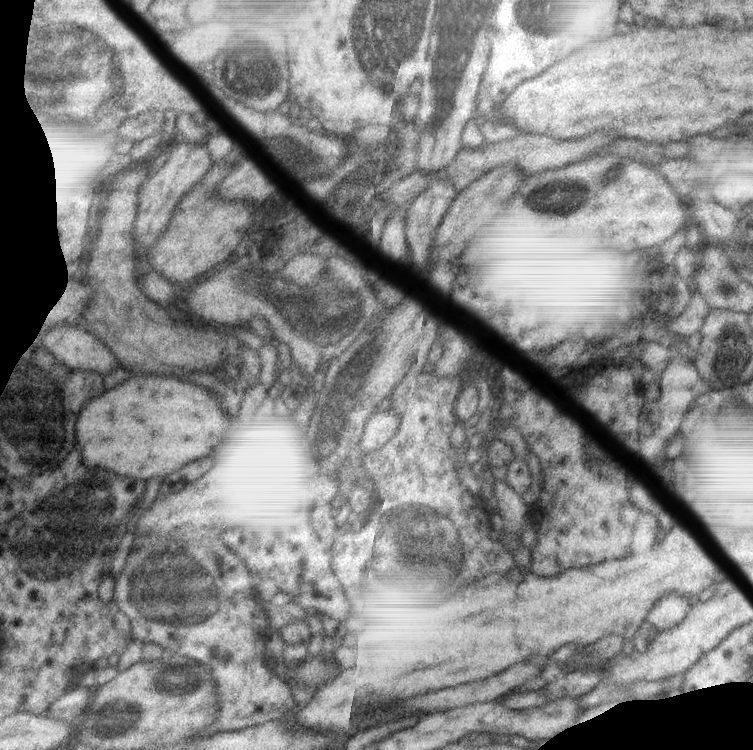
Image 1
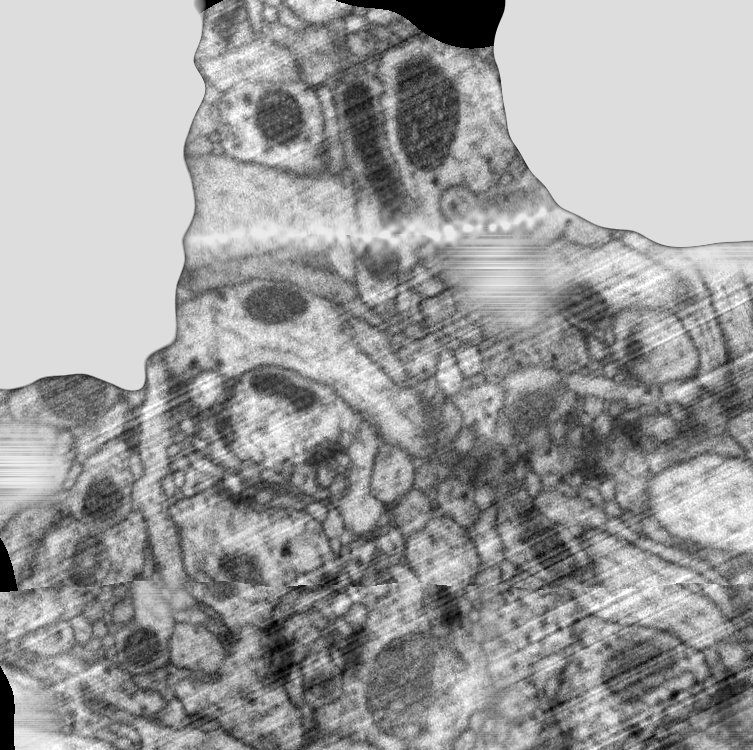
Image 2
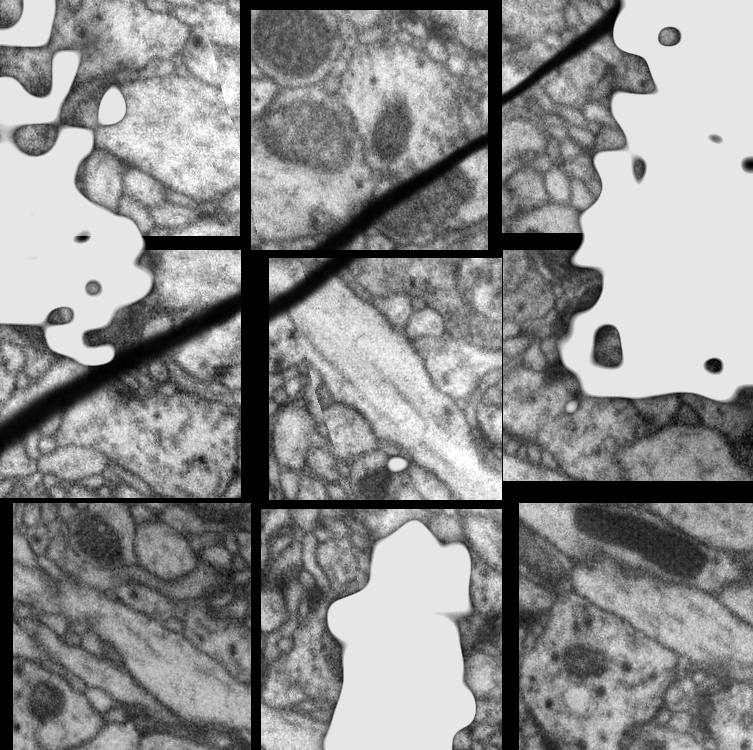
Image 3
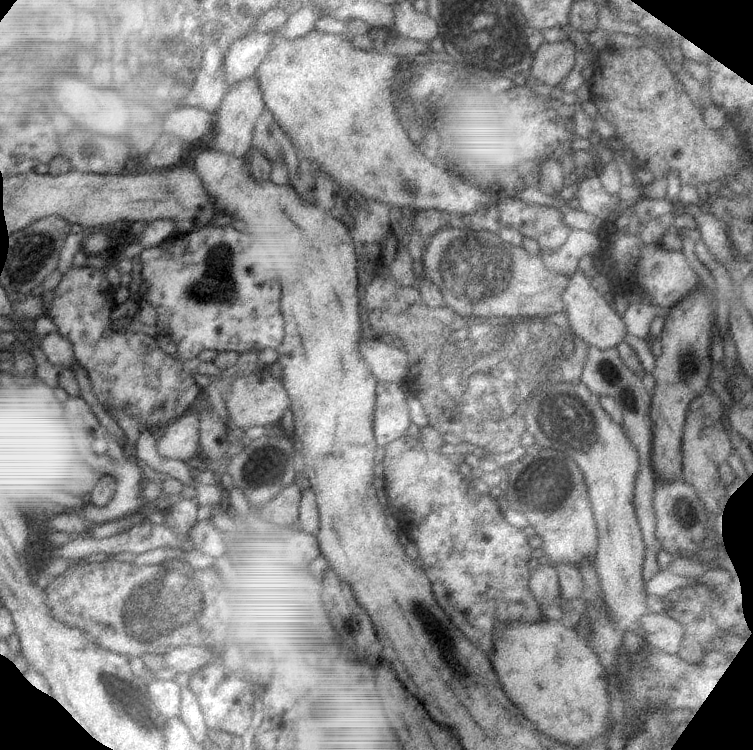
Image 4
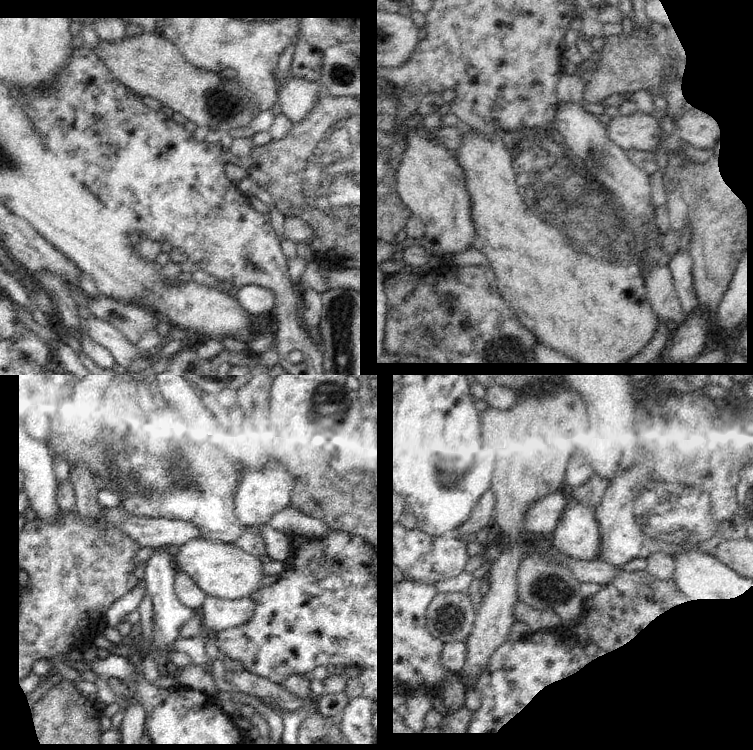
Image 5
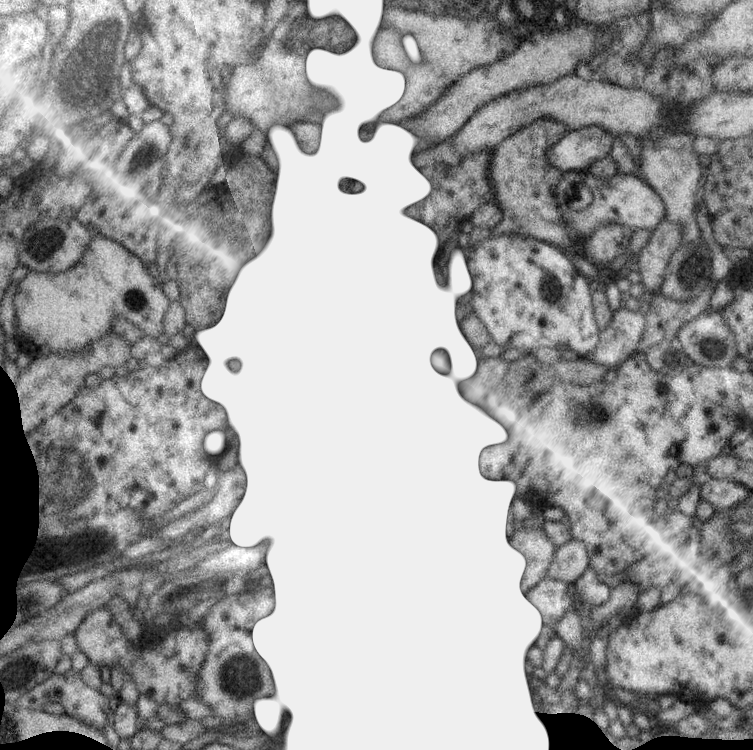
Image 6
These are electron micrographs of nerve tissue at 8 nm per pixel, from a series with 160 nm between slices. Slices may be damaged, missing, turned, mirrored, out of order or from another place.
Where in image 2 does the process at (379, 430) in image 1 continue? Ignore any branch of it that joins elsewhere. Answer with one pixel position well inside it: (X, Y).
(492, 550)

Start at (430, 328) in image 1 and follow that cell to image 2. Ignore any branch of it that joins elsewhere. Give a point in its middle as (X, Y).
(457, 500)

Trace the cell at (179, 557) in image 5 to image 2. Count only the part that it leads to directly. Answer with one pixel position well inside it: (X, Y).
(192, 646)

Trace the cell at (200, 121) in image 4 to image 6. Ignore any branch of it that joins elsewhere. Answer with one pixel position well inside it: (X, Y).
(577, 150)

